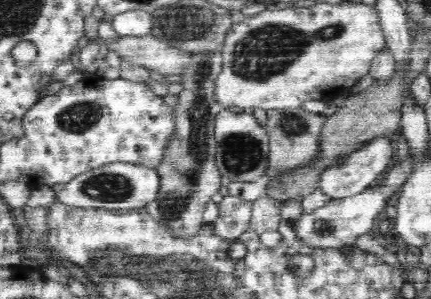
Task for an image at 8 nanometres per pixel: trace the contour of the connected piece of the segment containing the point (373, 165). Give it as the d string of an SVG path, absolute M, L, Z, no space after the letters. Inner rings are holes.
M375 138L363 144L357 151L327 167L319 176L318 188L332 200L341 200L365 192L379 181L381 173L386 173L394 164L396 152L393 148L391 138Z

